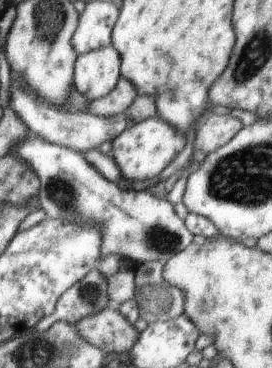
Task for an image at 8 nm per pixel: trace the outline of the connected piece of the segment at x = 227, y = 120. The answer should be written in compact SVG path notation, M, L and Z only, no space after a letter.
M210 113L197 127L195 137L195 151L211 154L219 147L226 145L243 128L241 119L231 115L217 115Z

